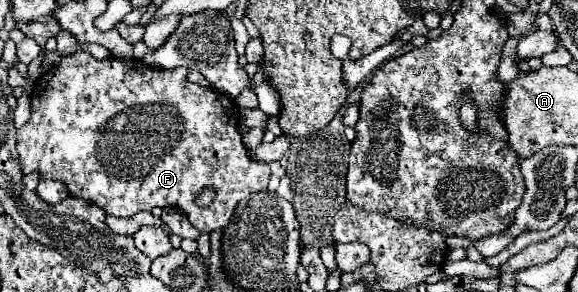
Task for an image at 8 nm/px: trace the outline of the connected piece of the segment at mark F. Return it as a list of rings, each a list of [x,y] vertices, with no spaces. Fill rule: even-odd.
[[[74,53],[70,57],[62,57],[62,61],[58,63],[58,67],[52,73],[46,73],[44,77],[40,77],[36,81],[38,85],[38,93],[32,95],[32,115],[30,121],[18,129],[18,157],[20,157],[20,169],[22,175],[28,173],[38,173],[40,179],[56,179],[66,183],[68,191],[72,197],[84,199],[88,203],[94,203],[96,207],[100,207],[106,215],[116,215],[116,217],[132,217],[138,211],[150,211],[152,207],[176,207],[182,209],[190,223],[200,229],[202,233],[212,233],[216,229],[224,229],[236,209],[236,203],[250,197],[252,193],[260,193],[268,187],[268,179],[270,179],[270,167],[266,163],[260,163],[256,159],[252,159],[242,143],[242,135],[238,129],[238,109],[236,103],[230,97],[224,97],[220,93],[216,93],[216,89],[212,87],[204,87],[204,85],[194,85],[188,83],[186,79],[188,69],[184,67],[176,67],[170,71],[164,69],[152,69],[148,65],[144,65],[138,59],[114,59],[108,57],[104,61],[94,59],[90,53]],[[204,187],[214,187],[216,189],[216,197],[208,207],[198,207],[194,203],[196,195],[204,189]]]

